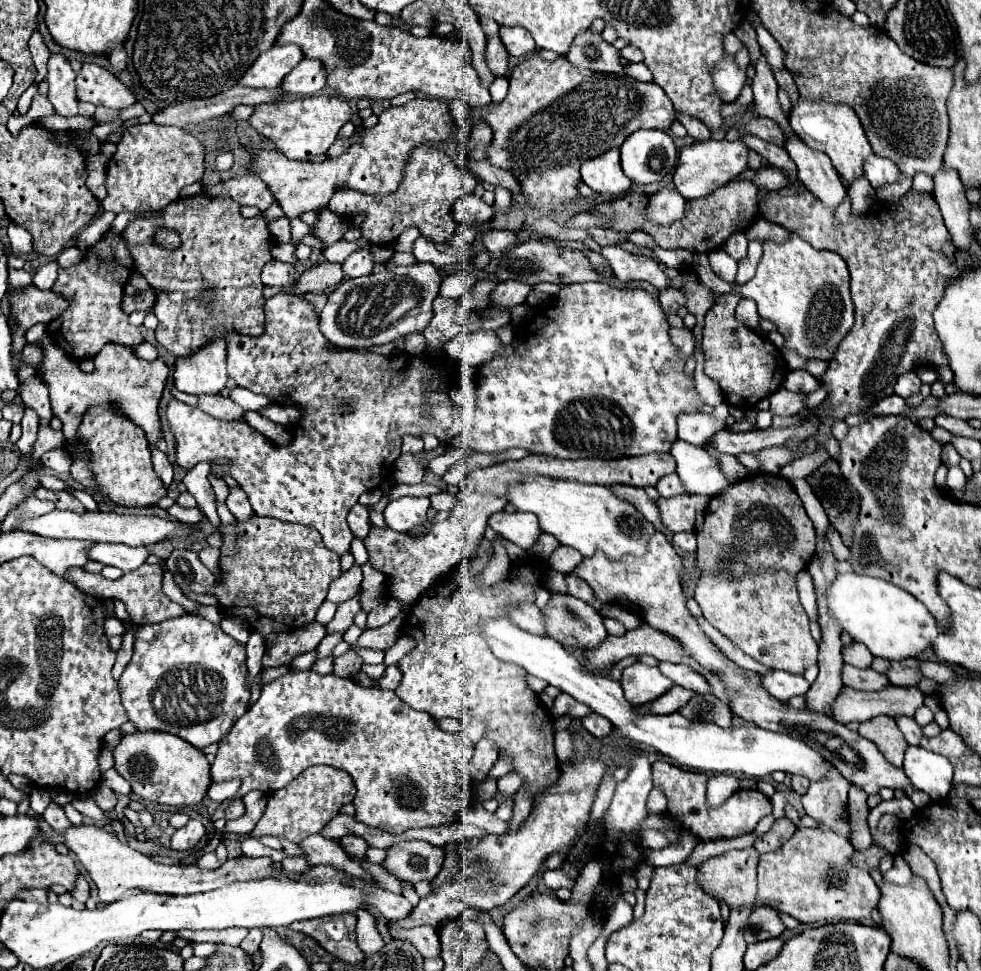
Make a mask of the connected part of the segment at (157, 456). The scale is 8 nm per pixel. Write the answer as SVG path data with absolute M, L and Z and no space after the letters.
M153 449L151 453L153 453L155 471L157 471L158 477L161 477L165 489L169 489L169 485L171 485L171 482L173 481L173 466L167 461L167 457L165 457L159 449Z

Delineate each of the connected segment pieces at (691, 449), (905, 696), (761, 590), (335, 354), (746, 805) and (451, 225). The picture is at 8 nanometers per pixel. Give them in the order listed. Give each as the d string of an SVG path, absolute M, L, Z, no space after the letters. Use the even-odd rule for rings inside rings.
M677 439L671 455L677 461L677 475L691 495L713 497L727 487L721 465L703 447Z
M889 685L883 691L855 691L843 687L837 701L833 703L831 717L839 723L849 721L869 721L877 715L889 717L913 717L913 713L923 705L925 695L919 687L895 687Z
M781 571L755 573L739 581L701 577L693 597L715 629L765 667L803 675L805 669L817 663L817 641L811 637L809 619L799 603L793 575Z
M277 293L265 303L265 333L261 337L245 337L239 333L229 333L227 341L227 369L231 375L237 375L237 385L263 393L277 403L305 407L305 417L295 425L293 445L277 447L267 437L257 433L247 423L227 423L217 421L203 413L201 409L189 407L173 399L167 407L167 419L171 431L177 439L177 463L183 469L193 469L201 461L223 461L231 459L231 465L213 463L211 471L215 475L231 475L241 489L249 495L253 511L257 515L275 517L289 523L301 523L313 527L321 533L323 545L335 551L339 557L349 551L353 533L347 525L347 513L357 503L359 495L377 489L381 481L391 475L393 463L401 453L401 437L423 433L435 435L441 443L451 443L459 435L461 425L453 427L459 417L459 411L453 407L449 391L453 381L445 381L443 375L433 377L435 365L427 357L383 357L375 353L357 353L357 351L333 351L319 331L319 319L313 311L313 305L301 295ZM425 379L433 381L439 391L425 393ZM423 411L429 411L431 417L425 417Z
M655 761L651 769L653 769L653 785L659 787L667 797L667 817L677 825L681 825L683 829L691 831L699 841L731 839L751 833L763 817L771 815L771 801L757 789L739 789L723 803L723 807L711 811L705 805L707 773L685 771L667 761Z
M423 145L413 151L413 157L409 159L409 169L405 173L405 181L401 183L401 189L397 193L377 199L365 197L361 193L337 191L329 203L329 211L345 219L365 215L359 225L361 237L373 245L391 245L391 241L397 241L399 235L409 227L417 227L423 237L435 243L447 243L457 227L449 209L461 195L473 193L475 185L477 179L463 165L453 163L437 147Z

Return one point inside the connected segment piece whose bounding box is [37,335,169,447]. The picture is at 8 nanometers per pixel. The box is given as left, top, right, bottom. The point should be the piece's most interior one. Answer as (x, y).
(135, 386)

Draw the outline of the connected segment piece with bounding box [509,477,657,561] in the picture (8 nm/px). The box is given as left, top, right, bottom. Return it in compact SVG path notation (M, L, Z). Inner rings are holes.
M537 477L529 479L525 483L513 485L509 489L509 499L517 507L517 511L531 511L539 517L539 527L545 533L551 533L557 537L561 545L577 549L583 557L591 557L597 549L601 549L611 561L621 561L625 555L643 555L647 551L649 537L657 531L653 523L645 521L645 517L627 501L617 499L607 487L603 485L585 485L577 481L561 481L561 479L549 479L549 477Z

